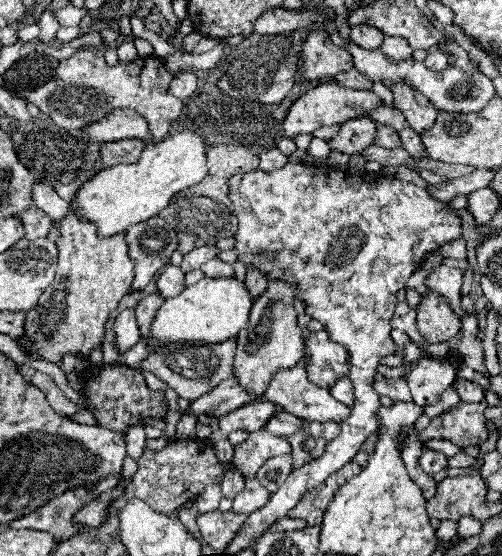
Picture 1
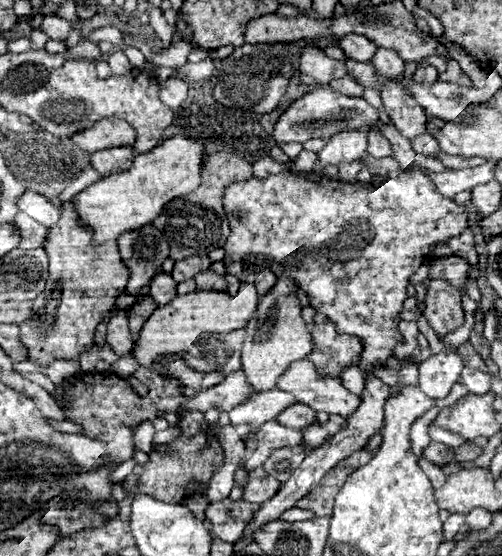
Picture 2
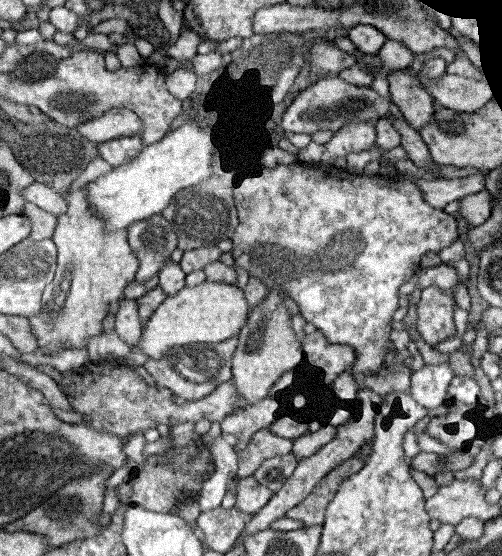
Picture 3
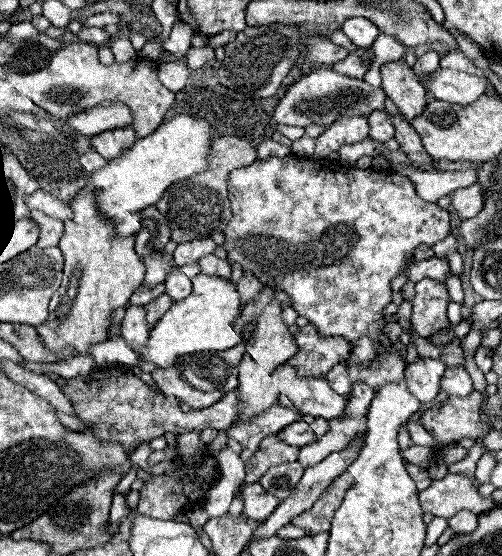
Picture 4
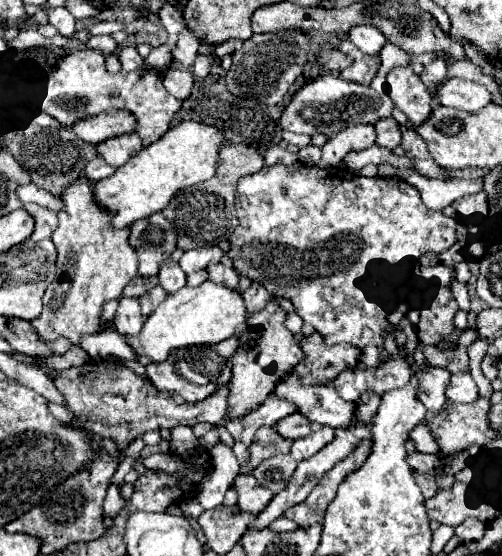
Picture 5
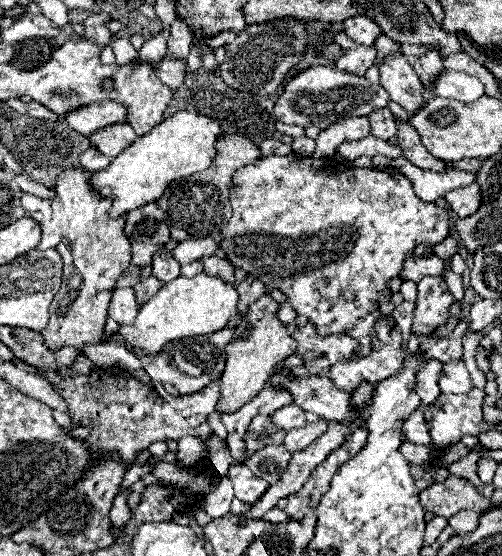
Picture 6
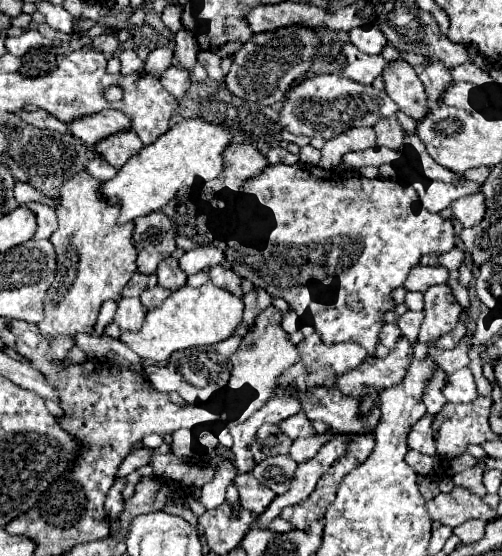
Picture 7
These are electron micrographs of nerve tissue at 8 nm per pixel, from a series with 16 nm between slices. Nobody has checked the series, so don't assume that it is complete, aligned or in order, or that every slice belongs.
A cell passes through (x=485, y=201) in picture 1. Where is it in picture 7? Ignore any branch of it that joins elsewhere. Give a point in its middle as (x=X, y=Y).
(x=470, y=211)

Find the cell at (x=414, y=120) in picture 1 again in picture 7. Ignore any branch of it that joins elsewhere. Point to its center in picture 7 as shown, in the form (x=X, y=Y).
(x=402, y=84)

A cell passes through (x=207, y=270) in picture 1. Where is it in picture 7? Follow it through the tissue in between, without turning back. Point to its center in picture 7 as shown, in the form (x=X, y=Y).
(x=224, y=278)

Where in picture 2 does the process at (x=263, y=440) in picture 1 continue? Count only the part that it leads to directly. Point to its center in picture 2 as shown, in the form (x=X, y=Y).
(x=272, y=436)

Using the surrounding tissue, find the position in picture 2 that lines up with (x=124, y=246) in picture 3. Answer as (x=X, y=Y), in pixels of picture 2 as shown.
(x=115, y=255)

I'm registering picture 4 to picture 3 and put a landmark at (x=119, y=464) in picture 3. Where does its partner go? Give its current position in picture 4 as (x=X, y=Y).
(x=126, y=471)

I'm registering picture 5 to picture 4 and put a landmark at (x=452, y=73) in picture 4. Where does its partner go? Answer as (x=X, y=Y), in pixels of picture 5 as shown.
(x=459, y=80)

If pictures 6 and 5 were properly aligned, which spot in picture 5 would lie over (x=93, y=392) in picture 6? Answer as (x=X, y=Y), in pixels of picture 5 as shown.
(x=87, y=383)

